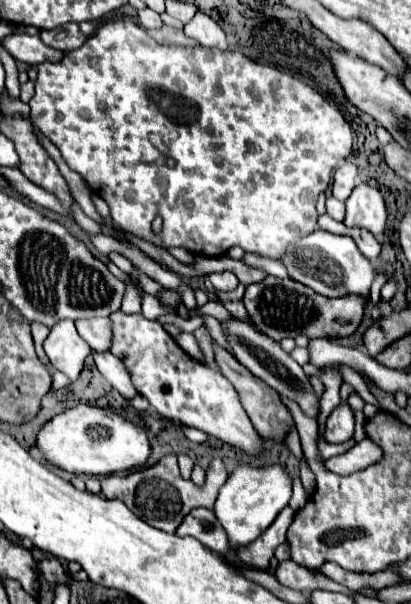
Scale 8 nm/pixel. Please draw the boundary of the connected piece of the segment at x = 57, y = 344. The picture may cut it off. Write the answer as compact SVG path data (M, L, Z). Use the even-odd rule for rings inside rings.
M64 320L50 330L48 338L44 340L44 352L50 358L50 364L74 382L84 368L90 346L80 338L74 322Z

